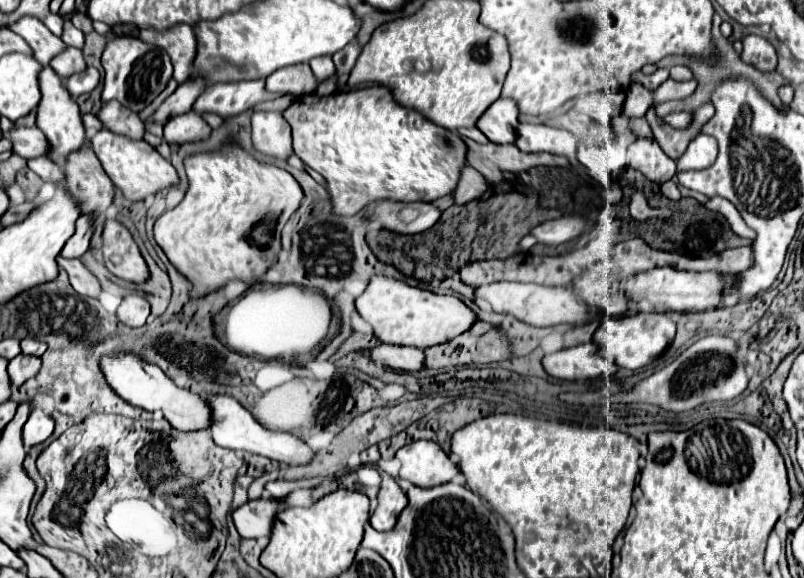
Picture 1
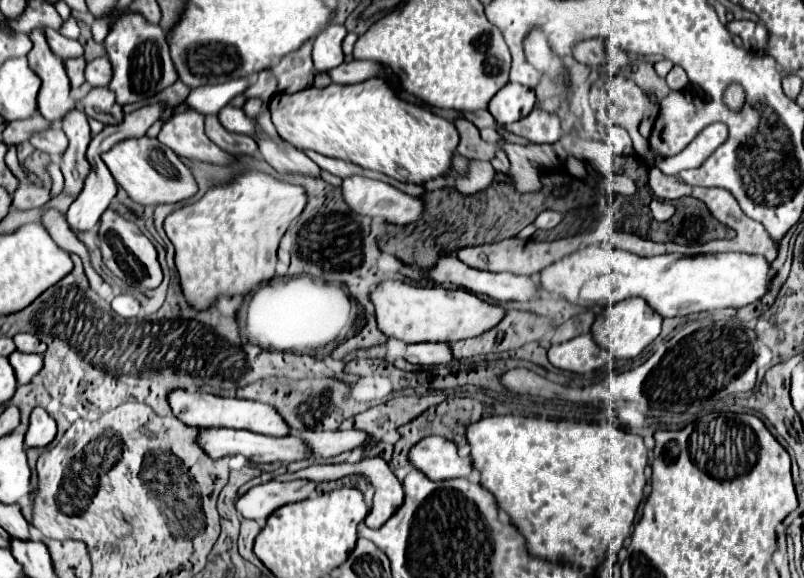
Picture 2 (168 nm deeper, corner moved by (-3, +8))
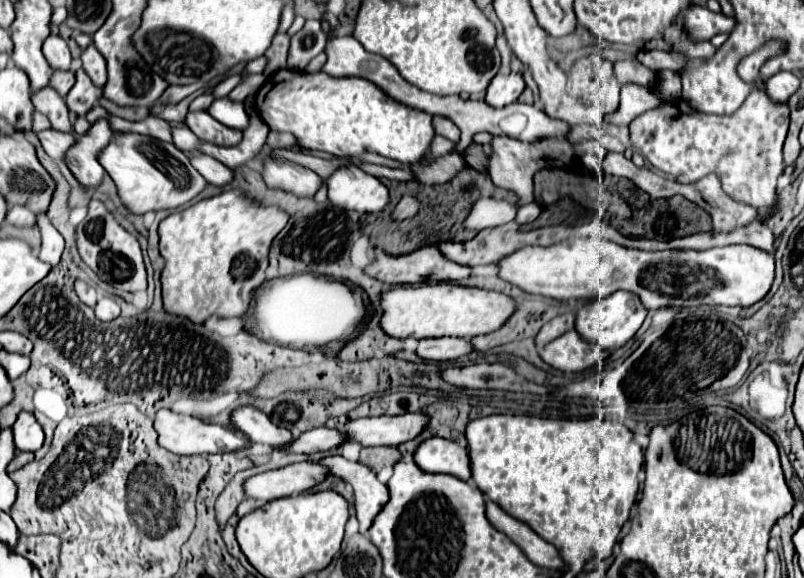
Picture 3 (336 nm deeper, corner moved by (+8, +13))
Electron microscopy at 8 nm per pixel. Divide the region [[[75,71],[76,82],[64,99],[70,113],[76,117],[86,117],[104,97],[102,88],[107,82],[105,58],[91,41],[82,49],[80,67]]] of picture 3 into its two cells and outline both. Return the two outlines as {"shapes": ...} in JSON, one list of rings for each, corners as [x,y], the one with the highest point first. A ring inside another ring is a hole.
{"shapes":[[[[89,41],[88,46],[82,49],[80,67],[93,81],[94,86],[104,88],[104,84],[107,82],[106,61],[91,41]]],[[[81,67],[75,68],[75,71],[76,82],[64,99],[70,113],[76,117],[86,117],[95,105],[99,105],[101,97],[104,97],[104,91],[93,85],[93,81]]]]}

